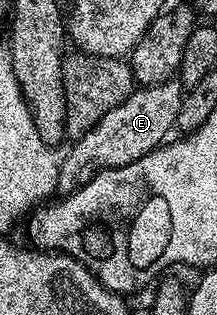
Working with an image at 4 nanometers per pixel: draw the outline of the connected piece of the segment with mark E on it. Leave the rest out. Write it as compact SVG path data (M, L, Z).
M175 79L165 82L163 85L144 85L136 88L119 106L113 108L104 118L101 118L87 134L83 134L80 138L70 142L71 150L65 155L62 154L59 163L58 192L63 195L72 193L79 186L89 183L89 179L93 179L101 171L125 167L129 163L149 155L149 151L159 148L172 136L170 133L173 133L175 129L177 111L181 111L184 92L182 84Z

